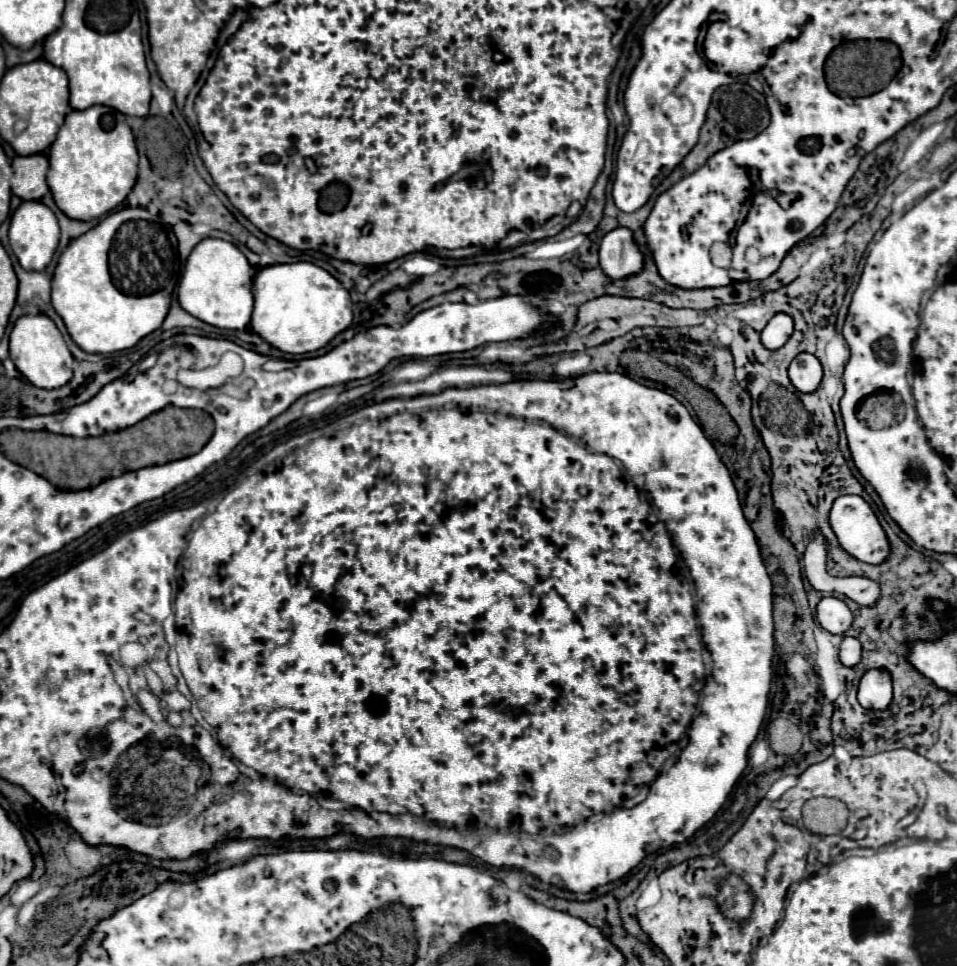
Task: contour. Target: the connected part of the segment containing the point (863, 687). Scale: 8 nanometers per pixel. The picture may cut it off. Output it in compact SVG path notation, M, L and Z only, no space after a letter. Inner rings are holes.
M868 670L862 676L858 700L868 710L888 708L892 700L892 678L886 670Z

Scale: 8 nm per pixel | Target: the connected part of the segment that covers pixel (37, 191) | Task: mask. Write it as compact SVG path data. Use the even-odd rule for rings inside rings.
M44 154L16 156L12 160L12 168L14 174L10 180L10 188L16 196L20 196L22 200L40 200L48 192L48 158Z

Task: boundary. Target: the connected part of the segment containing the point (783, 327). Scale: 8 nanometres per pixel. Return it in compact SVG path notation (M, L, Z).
M778 312L762 330L762 344L770 350L780 348L782 344L786 344L786 340L792 336L792 332L794 332L792 316L786 312Z

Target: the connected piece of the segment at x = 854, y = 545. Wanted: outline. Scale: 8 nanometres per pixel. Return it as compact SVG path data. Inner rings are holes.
M850 494L840 496L830 510L830 526L832 526L834 534L838 536L840 546L856 560L862 560L866 564L882 564L882 562L886 562L886 556L890 556L890 542L878 522L876 514L864 502L864 498L850 496Z

